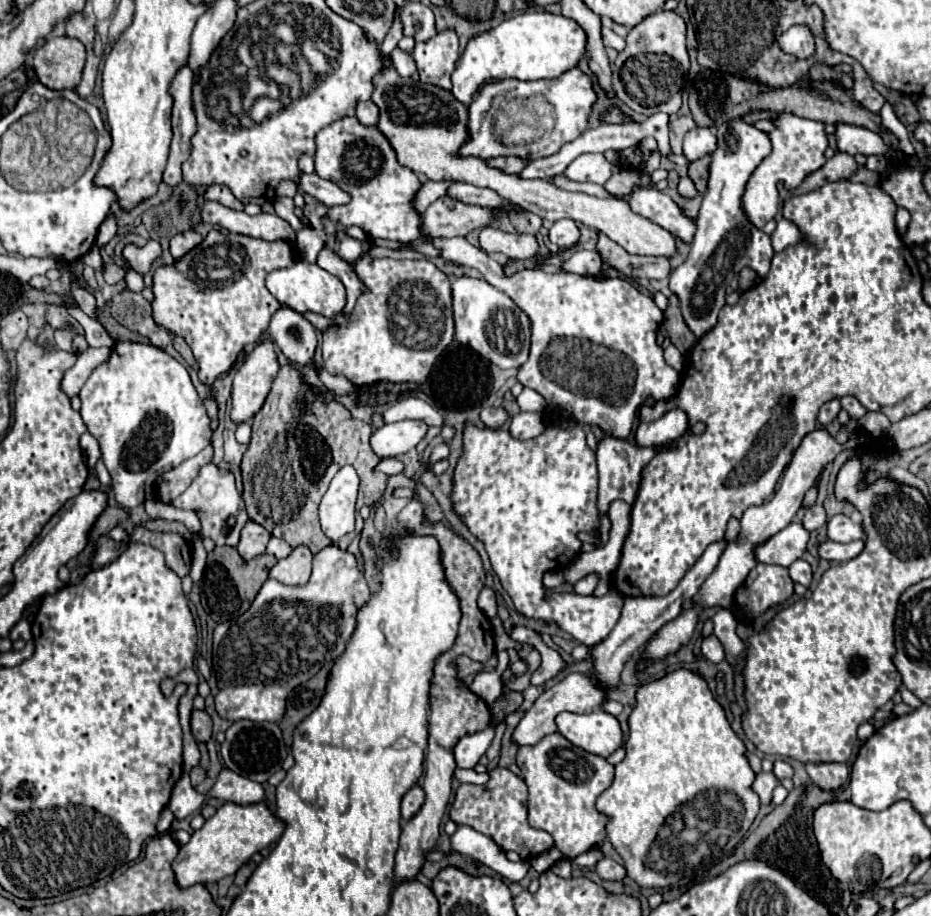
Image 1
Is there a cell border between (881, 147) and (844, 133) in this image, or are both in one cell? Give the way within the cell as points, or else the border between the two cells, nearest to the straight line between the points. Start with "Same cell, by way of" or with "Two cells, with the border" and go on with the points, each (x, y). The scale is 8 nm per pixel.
Same cell, by way of (863, 135)

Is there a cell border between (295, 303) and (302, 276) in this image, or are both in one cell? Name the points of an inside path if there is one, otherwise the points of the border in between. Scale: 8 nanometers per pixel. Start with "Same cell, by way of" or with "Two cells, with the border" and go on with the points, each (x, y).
Same cell, by way of (297, 299), (297, 286)

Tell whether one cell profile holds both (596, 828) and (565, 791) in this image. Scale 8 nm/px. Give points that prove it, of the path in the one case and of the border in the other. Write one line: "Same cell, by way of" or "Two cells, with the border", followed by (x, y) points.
Same cell, by way of (578, 804)

